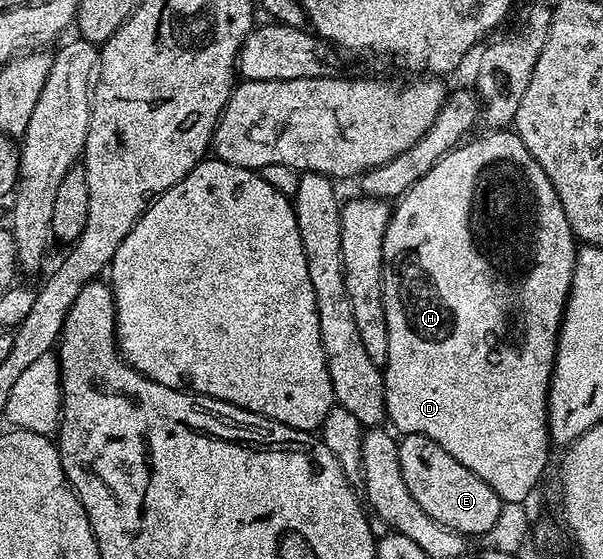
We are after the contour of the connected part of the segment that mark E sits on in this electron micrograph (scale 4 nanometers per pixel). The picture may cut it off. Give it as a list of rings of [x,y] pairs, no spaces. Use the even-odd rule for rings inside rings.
[[[405,435],[399,440],[399,445],[398,461],[402,465],[402,481],[406,481],[406,489],[410,489],[414,501],[418,501],[418,505],[422,505],[422,509],[426,509],[426,513],[430,513],[434,521],[465,537],[471,535],[484,537],[490,529],[494,529],[494,521],[498,521],[502,514],[502,501],[498,493],[494,493],[494,489],[490,489],[490,485],[482,481],[482,477],[466,469],[462,461],[454,461],[454,457],[450,457],[450,453],[442,449],[442,445],[430,441],[430,437],[425,435]]]

